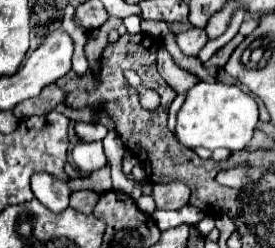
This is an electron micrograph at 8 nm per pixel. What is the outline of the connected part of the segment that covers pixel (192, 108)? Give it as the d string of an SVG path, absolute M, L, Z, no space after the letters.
M198 82L186 92L186 100L178 112L176 120L176 138L186 148L228 148L228 150L242 150L248 146L252 132L258 124L258 104L256 100L242 92L238 86L226 86L220 82L208 84Z

